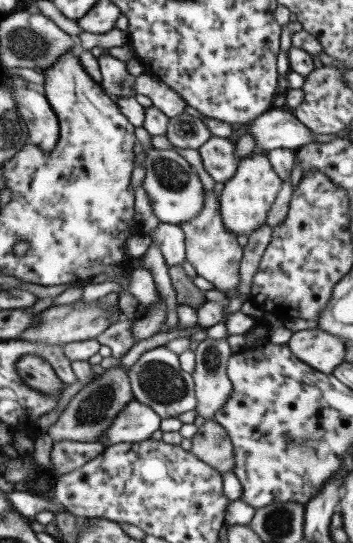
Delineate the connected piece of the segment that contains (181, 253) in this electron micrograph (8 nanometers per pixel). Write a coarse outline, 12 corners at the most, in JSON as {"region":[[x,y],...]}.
{"region":[[160,223],[151,238],[166,265],[184,262],[180,226]]}

